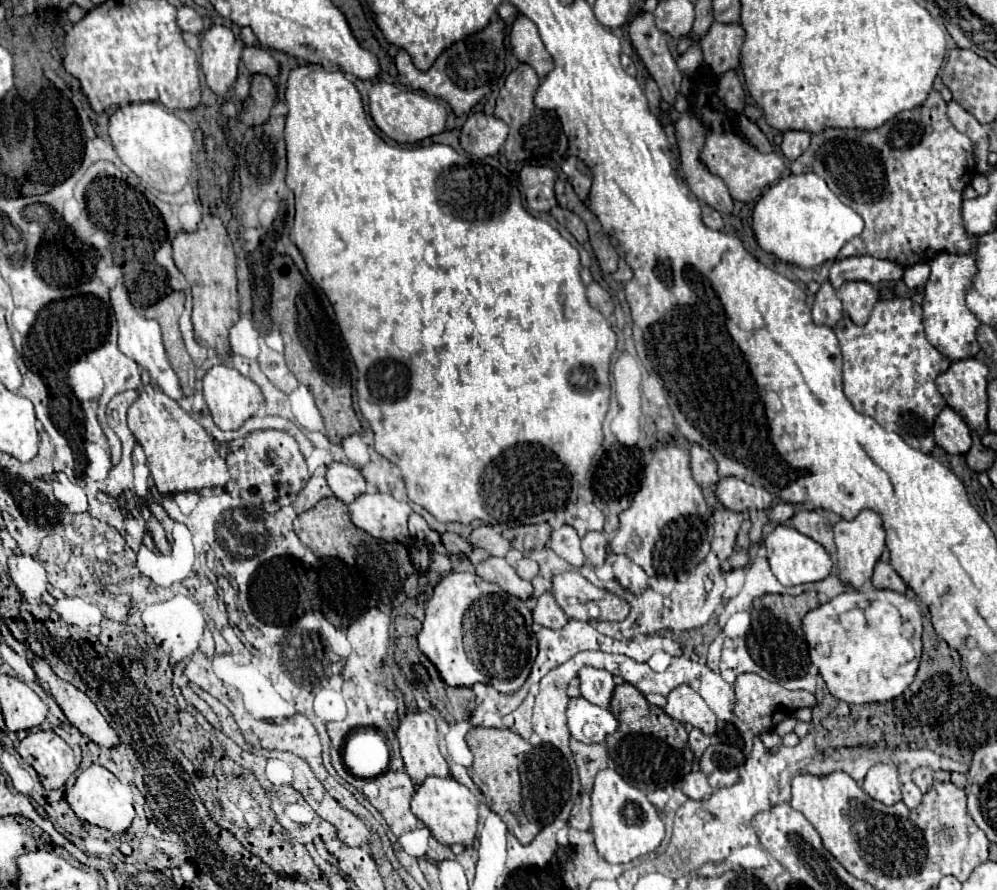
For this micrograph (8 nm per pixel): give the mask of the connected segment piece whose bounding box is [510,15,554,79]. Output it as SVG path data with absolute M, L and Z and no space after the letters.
M518 15L516 23L512 25L512 33L510 33L510 45L512 45L512 53L518 61L528 63L540 79L544 79L552 67L554 67L554 59L552 55L548 55L536 25L524 17Z

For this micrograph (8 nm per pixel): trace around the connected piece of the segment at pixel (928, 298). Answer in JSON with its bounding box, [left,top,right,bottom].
[922,245,980,361]

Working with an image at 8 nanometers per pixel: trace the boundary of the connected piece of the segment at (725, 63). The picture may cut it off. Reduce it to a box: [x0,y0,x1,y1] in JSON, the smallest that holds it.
[698,23,744,75]

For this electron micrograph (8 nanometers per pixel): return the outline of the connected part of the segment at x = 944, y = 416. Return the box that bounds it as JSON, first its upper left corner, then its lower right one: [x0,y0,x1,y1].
[934,407,972,455]

